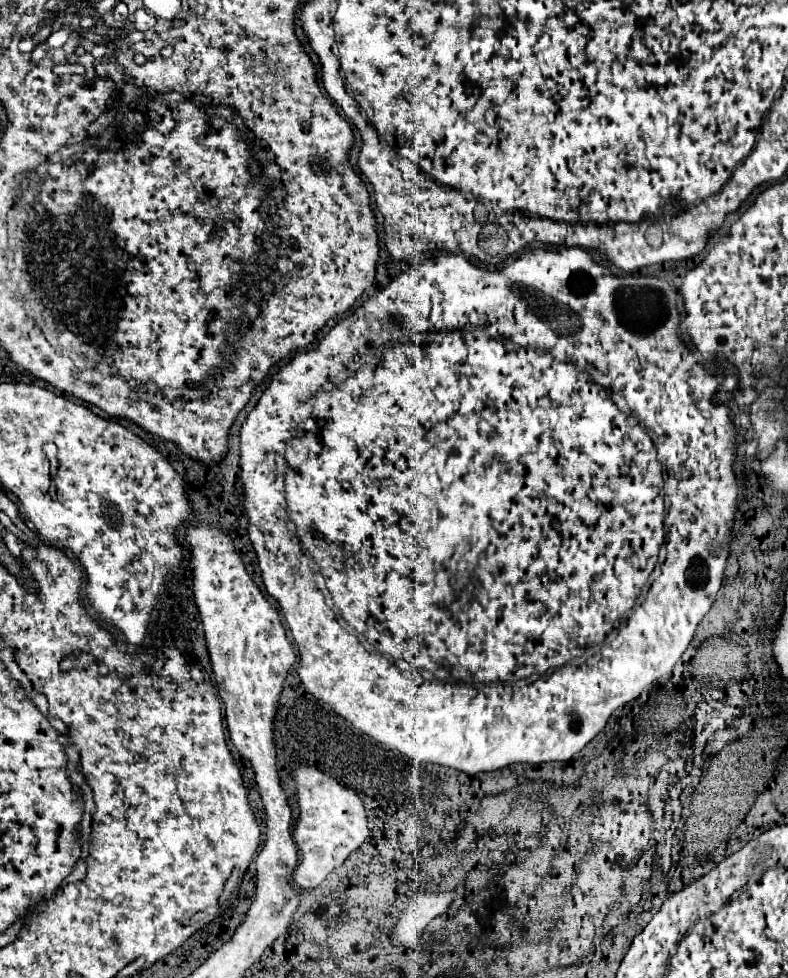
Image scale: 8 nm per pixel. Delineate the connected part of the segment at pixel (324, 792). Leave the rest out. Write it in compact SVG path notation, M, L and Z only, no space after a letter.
M300 765L294 771L294 779L298 789L300 817L294 825L293 835L302 861L294 870L292 881L300 889L312 889L318 887L336 867L346 861L352 851L356 851L366 841L366 811L354 791L342 787L336 779L326 777L316 767Z

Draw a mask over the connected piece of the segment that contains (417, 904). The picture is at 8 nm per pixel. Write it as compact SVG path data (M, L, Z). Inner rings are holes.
M458 887L454 893L412 895L398 925L390 933L392 943L414 949L418 945L418 939L422 939L426 925L436 915L442 915L448 909L448 905L454 901L454 897L458 895L464 895L464 887Z

